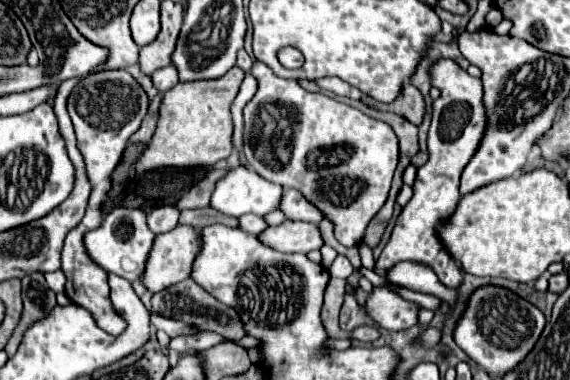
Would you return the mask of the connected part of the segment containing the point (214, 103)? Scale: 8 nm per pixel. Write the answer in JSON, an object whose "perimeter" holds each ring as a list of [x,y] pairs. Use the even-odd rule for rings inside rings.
{"perimeter":[[[232,67],[218,81],[178,83],[164,93],[156,131],[136,161],[136,171],[152,171],[160,167],[204,167],[210,169],[232,153],[232,117],[230,105],[244,79],[244,71]]]}

